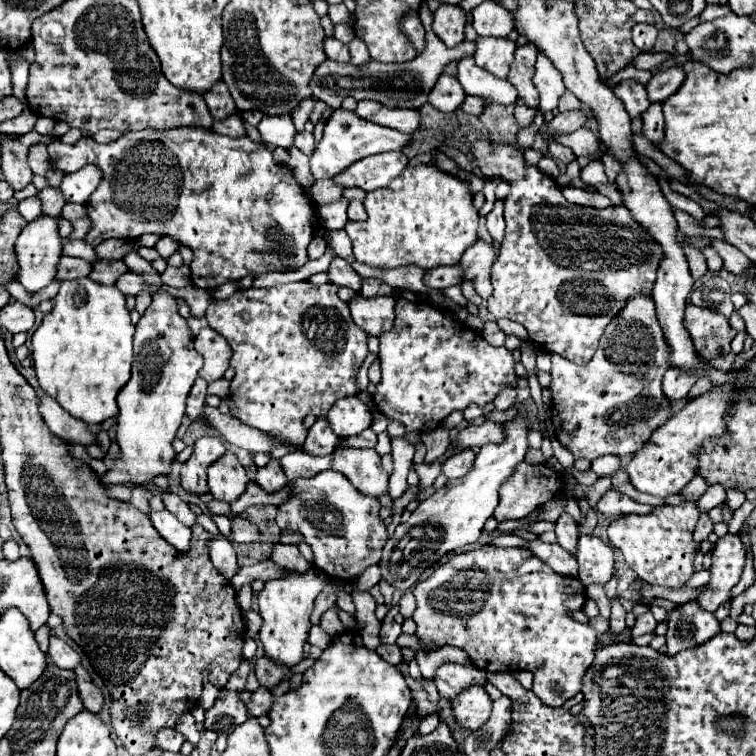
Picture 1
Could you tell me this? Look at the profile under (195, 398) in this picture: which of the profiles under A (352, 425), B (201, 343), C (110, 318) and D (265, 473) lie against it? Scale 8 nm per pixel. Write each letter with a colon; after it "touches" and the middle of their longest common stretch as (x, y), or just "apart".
A: apart
B: touches (203, 379)
C: apart
D: apart

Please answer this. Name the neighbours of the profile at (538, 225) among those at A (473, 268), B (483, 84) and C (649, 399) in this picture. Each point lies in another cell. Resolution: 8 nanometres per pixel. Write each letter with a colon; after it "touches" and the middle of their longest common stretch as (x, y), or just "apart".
A: touches (490, 279)
B: apart
C: touches (601, 335)

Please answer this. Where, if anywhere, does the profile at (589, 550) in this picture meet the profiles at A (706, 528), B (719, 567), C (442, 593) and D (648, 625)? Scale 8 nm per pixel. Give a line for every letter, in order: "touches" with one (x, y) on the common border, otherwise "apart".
A: apart
B: apart
C: touches (581, 581)
D: apart

